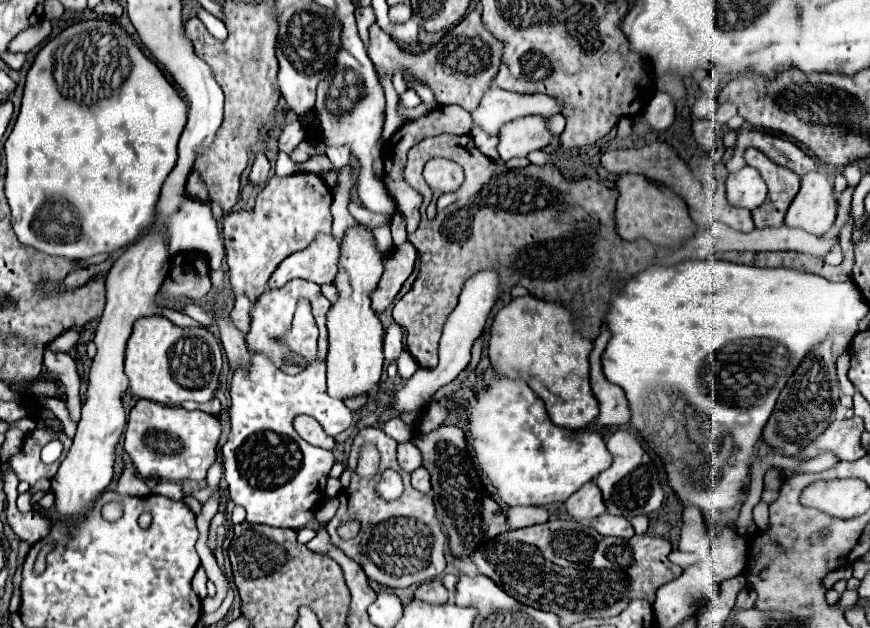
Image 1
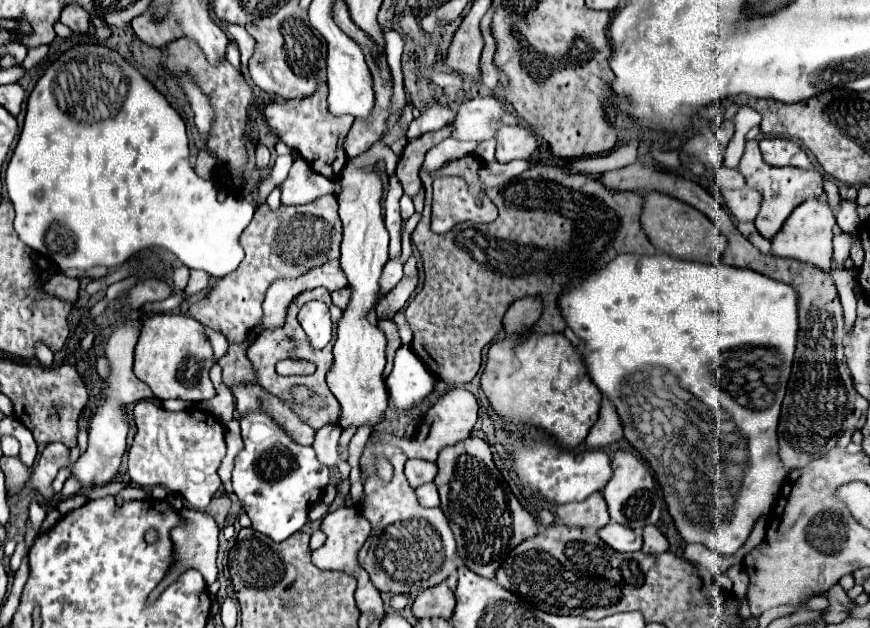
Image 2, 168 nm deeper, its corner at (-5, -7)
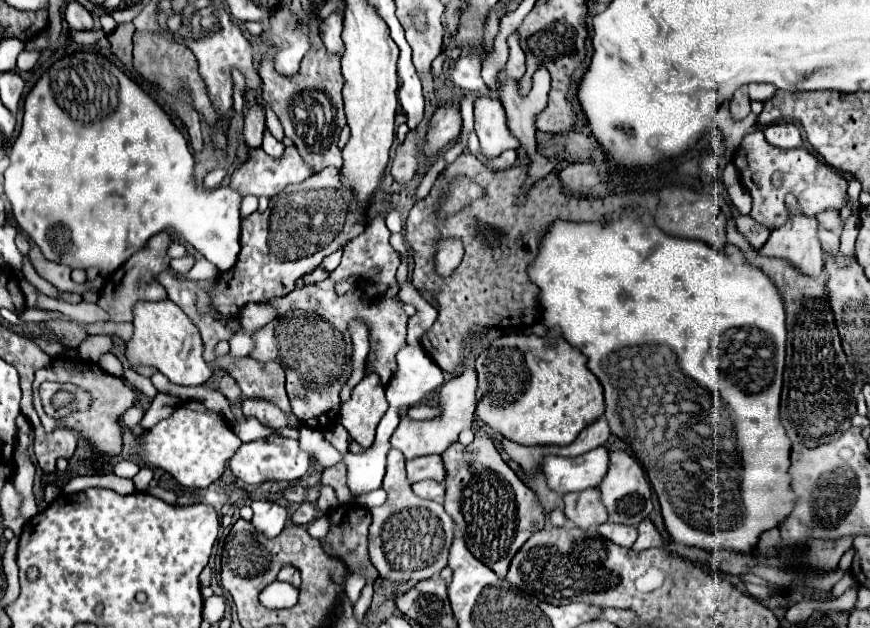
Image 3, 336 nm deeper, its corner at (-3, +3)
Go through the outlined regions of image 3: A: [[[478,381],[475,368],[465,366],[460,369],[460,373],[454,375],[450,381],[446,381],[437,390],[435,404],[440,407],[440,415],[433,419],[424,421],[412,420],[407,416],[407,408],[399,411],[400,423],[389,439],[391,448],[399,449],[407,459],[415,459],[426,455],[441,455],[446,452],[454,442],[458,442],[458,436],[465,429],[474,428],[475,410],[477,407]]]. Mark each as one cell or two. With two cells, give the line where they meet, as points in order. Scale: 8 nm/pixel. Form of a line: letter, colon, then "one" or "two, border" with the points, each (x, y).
A: one

